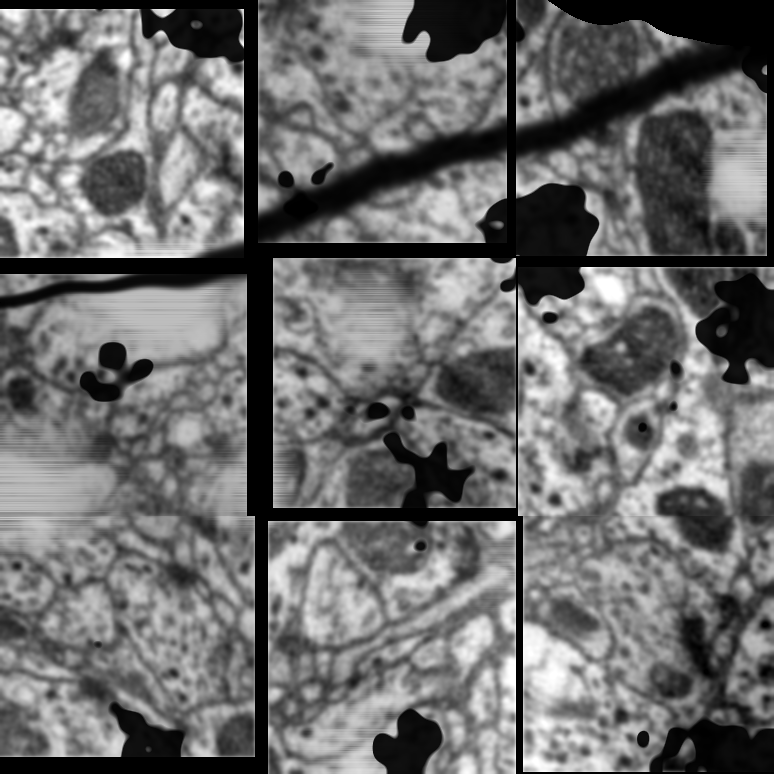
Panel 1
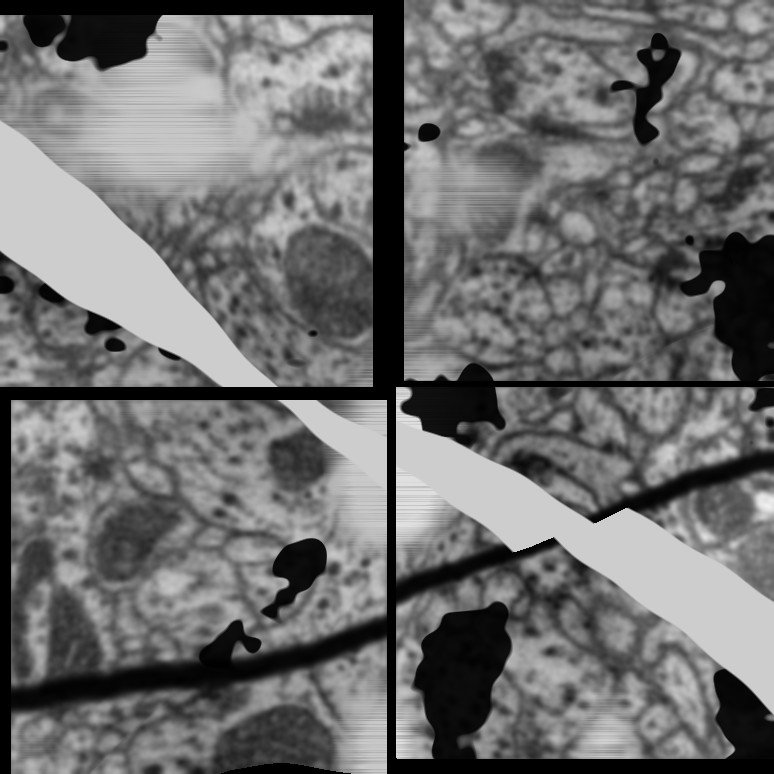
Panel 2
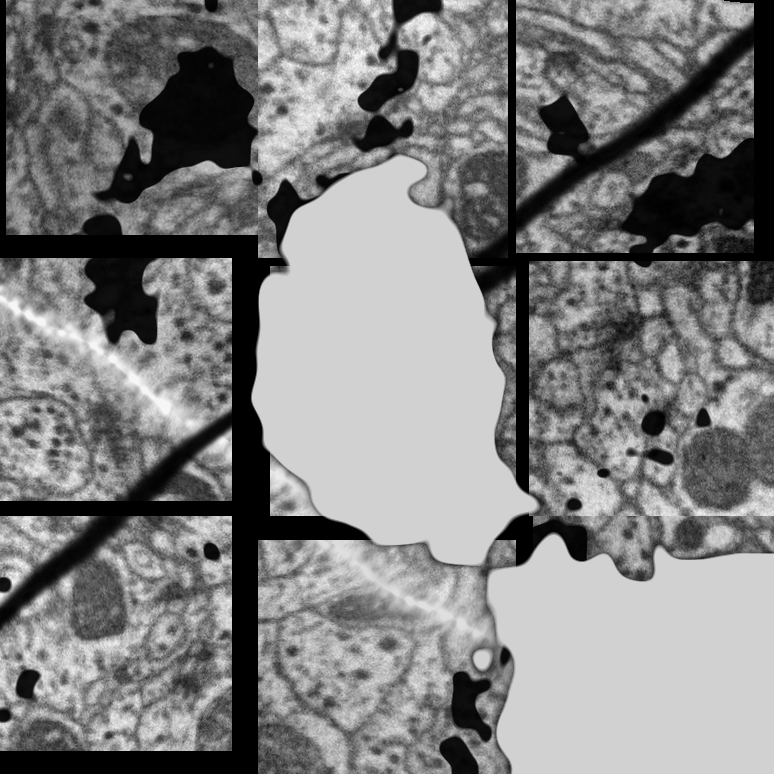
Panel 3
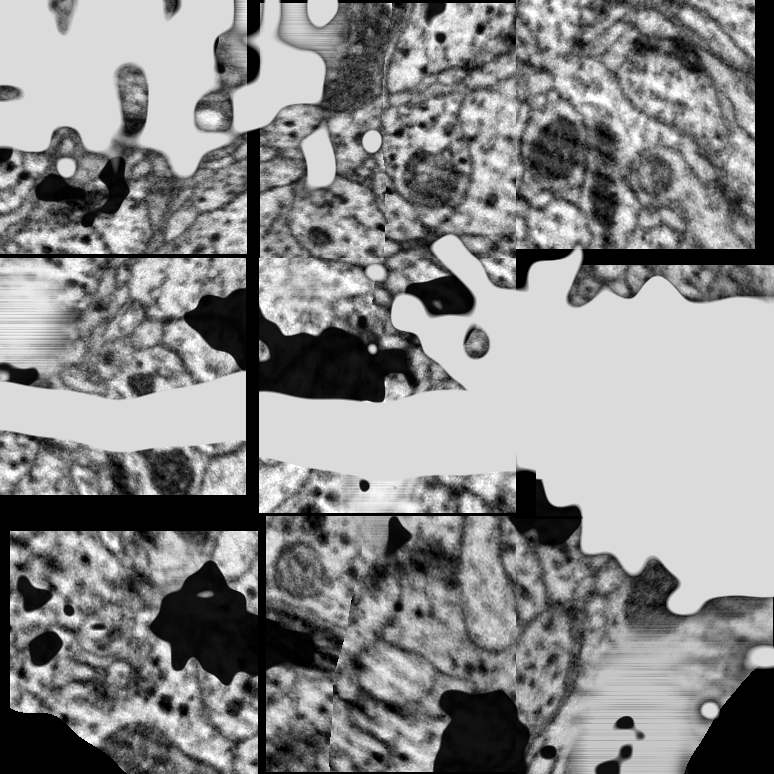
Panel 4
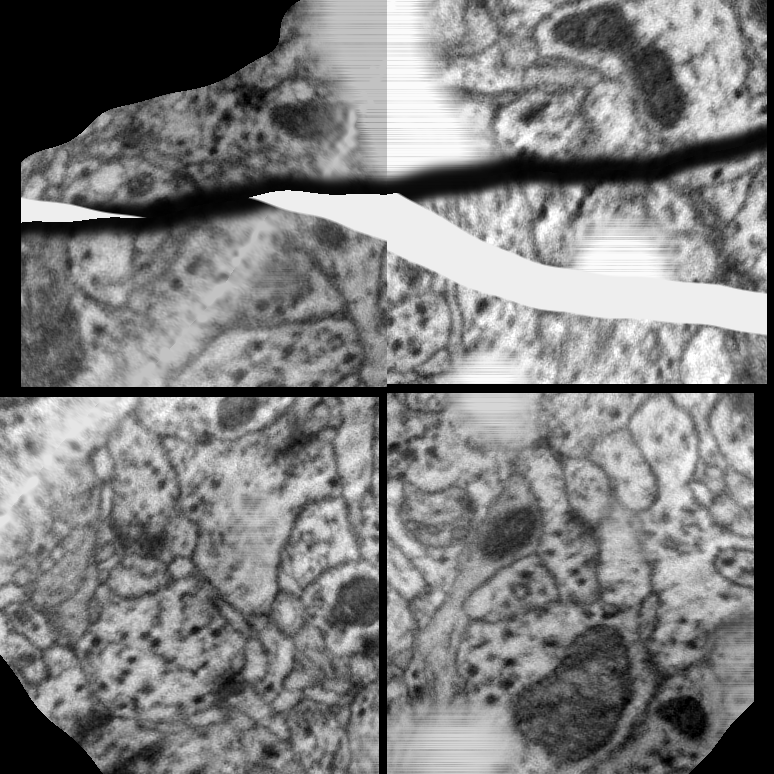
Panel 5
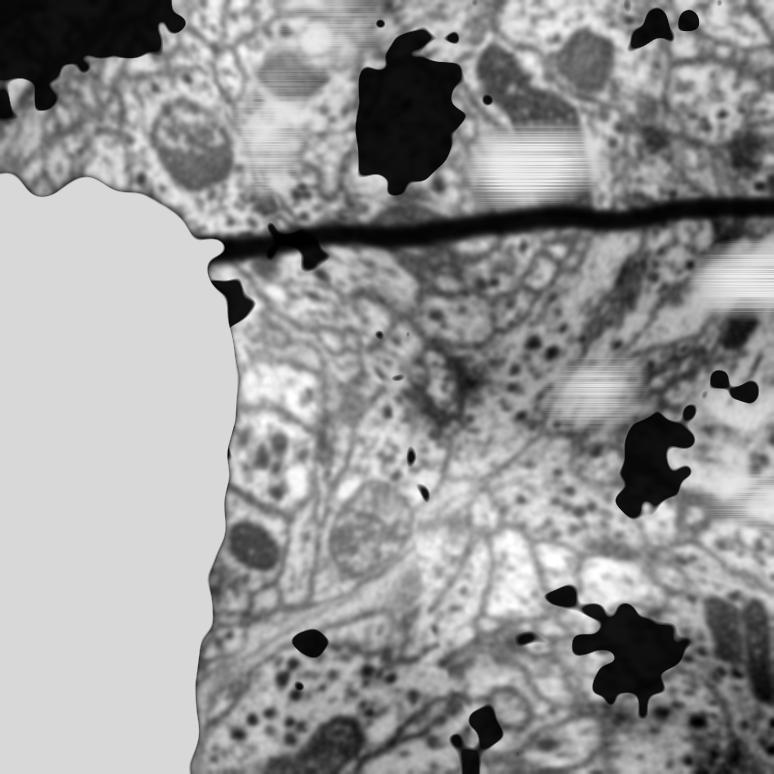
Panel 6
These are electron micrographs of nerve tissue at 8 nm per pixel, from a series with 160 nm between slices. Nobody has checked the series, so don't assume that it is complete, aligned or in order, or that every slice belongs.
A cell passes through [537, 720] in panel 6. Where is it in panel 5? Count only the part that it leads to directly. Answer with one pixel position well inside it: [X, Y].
[706, 603]

